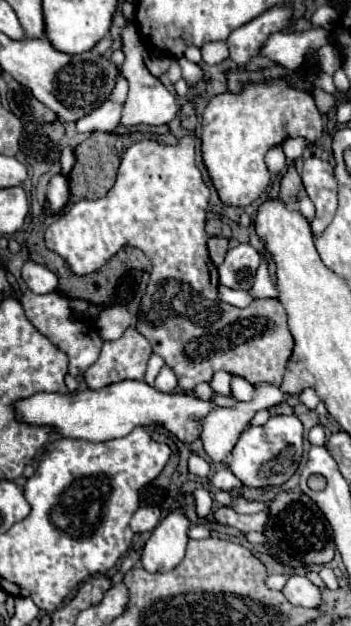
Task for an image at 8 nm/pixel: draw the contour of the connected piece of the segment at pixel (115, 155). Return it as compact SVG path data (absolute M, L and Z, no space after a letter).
M94 132L88 140L84 140L76 148L76 164L68 176L70 182L70 204L82 198L102 198L116 180L116 170L120 166L122 154L126 148L130 148L134 142L140 140L140 134L104 134L104 132Z

